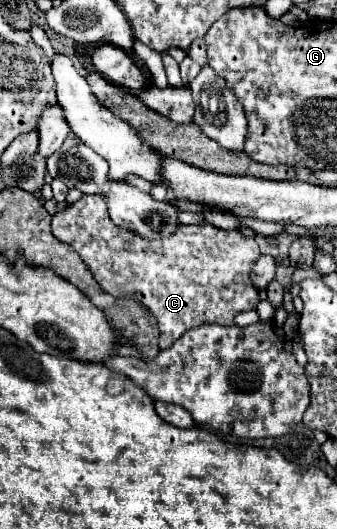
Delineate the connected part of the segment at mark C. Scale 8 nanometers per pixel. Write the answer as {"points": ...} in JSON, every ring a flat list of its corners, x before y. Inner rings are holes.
{"points":[[82,196,64,212,54,214,52,234,70,244,80,258,92,270,96,282,104,292,116,298,134,298,144,304,158,320,160,328,160,350,166,350,174,340,182,338,182,332,202,324,236,324,236,316,246,310,254,310,258,304,258,290,250,284,250,268,256,264,260,250,254,238,244,238,240,232,222,232,222,228,212,228,212,224,192,224,180,226,180,230,168,238,146,240,118,228,108,212,106,200,102,196]]}

